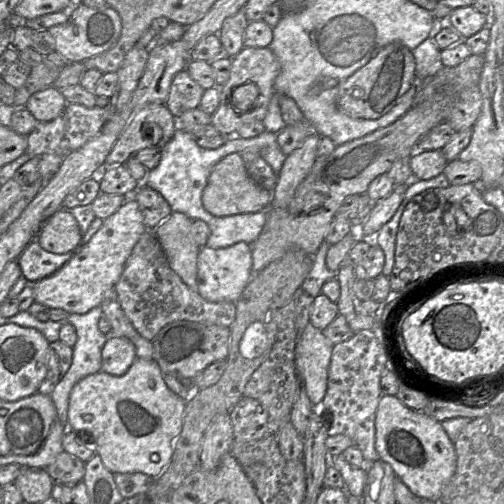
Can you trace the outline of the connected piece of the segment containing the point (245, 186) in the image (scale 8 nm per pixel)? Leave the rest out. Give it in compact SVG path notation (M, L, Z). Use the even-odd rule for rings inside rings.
M239 153L228 154L214 166L202 192L203 207L217 217L255 213L269 209L271 203L272 191L259 186L251 178Z

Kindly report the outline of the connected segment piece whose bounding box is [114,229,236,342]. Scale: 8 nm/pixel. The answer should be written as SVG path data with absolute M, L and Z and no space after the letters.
M147 229L135 244L114 289L127 318L137 332L151 342L164 326L176 321L188 320L230 328L236 317L234 302L209 302L182 281L170 267L151 229Z

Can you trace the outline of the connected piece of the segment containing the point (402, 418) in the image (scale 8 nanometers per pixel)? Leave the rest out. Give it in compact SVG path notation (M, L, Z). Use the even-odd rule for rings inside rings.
M381 396L376 413L375 448L382 460L389 463L396 476L419 498L438 502L442 490L456 471L457 454L455 444L450 440L441 422L405 406L396 396Z

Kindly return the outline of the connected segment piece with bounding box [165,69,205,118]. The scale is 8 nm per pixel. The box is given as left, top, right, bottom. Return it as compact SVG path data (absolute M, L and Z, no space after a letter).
M183 69L172 80L165 105L175 118L179 118L187 110L199 107L204 90Z

